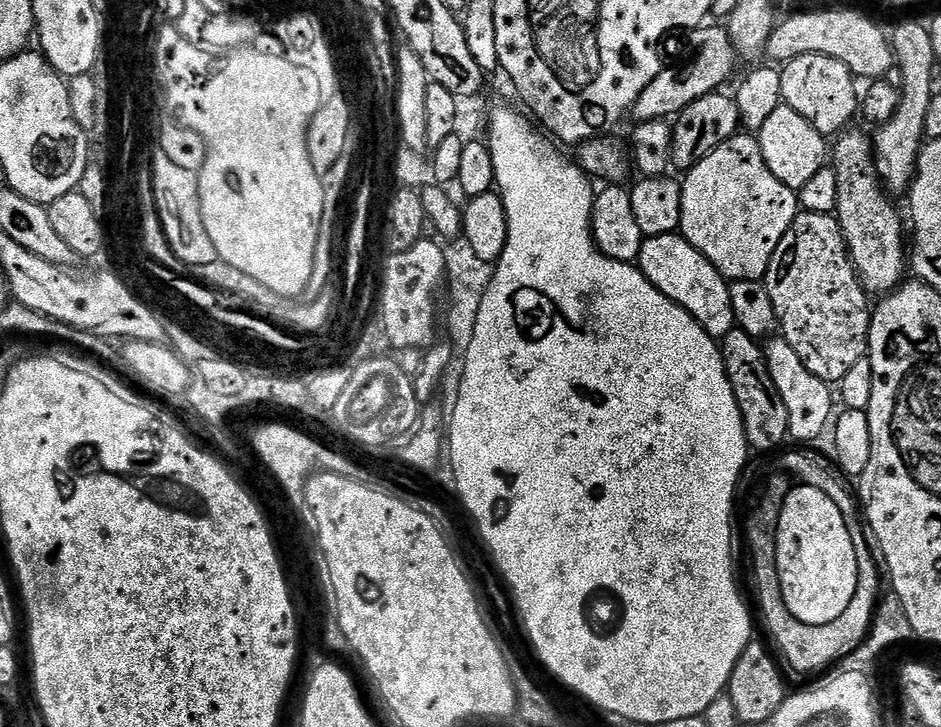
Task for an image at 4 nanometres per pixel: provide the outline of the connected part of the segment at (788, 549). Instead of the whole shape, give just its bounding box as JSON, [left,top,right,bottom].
[777,484,858,626]

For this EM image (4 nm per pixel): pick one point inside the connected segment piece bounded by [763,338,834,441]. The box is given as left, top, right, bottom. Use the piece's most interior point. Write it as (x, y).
(808, 400)

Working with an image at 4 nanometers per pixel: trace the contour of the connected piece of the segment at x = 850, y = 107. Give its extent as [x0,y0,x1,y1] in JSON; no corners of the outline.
[780,54,858,138]

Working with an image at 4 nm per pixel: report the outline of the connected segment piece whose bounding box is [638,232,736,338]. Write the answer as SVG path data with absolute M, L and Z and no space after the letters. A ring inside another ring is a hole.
M671 232L661 236L647 237L638 261L640 272L670 302L682 306L714 338L723 338L736 327L734 310L730 306L729 281L686 237Z

